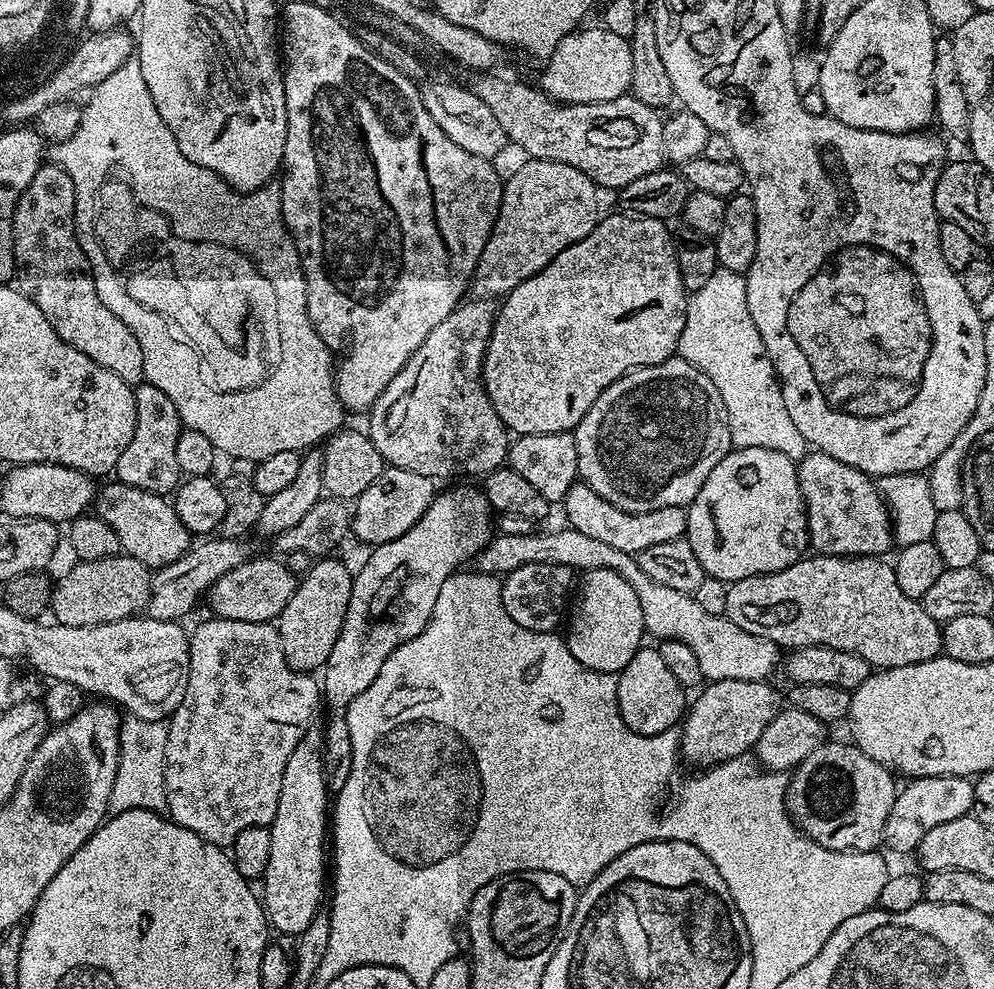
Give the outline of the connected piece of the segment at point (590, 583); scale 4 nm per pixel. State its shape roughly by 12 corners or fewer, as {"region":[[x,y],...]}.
{"region":[[614,570],[579,573],[568,652],[619,674],[645,639],[642,602]]}

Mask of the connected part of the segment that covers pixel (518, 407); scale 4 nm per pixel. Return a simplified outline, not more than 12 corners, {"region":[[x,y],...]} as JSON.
{"region":[[608,216],[499,301],[509,433],[572,432],[686,326],[669,225]]}

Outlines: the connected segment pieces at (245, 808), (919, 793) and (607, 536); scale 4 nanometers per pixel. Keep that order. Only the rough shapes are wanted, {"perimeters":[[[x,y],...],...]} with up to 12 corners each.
{"perimeters":[[[275,623],[191,629],[166,812],[267,828],[322,688]],[[918,776],[899,789],[883,843],[915,853],[969,815],[971,779]],[[577,482],[562,502],[567,527],[638,553],[681,539],[678,506],[627,512]]]}

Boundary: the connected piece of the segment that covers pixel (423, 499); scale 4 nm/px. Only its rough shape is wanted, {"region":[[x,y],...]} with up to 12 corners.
{"region":[[385,467],[356,497],[351,535],[406,534],[438,494],[433,477]]}

